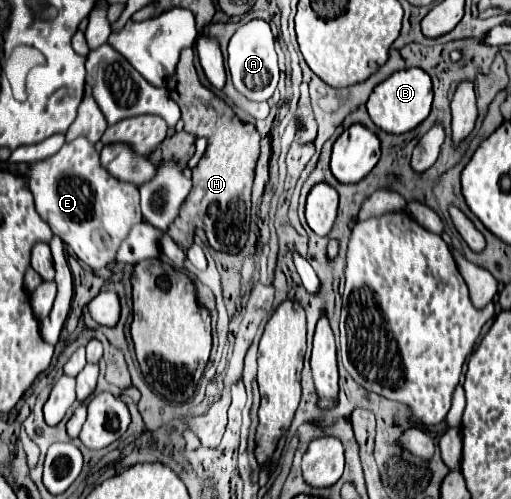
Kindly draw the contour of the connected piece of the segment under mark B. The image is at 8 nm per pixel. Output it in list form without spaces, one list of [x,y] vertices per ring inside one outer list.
[[[407,68],[391,74],[387,80],[383,80],[373,94],[369,96],[367,110],[371,120],[389,134],[403,134],[419,126],[431,112],[433,102],[433,90],[431,90],[431,78],[421,68]]]

